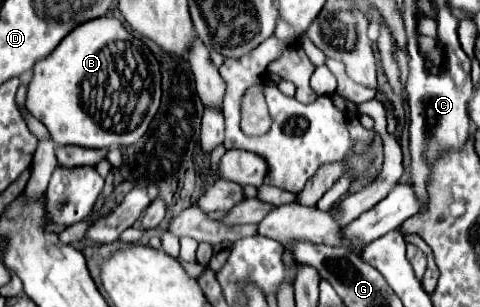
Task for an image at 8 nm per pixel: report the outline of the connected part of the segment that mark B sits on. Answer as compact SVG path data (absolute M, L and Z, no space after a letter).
M114 16L88 20L80 24L76 32L70 32L50 56L34 66L34 76L26 94L26 108L48 128L52 140L60 146L74 144L84 148L126 148L144 136L158 106L160 64L146 44L134 38Z

